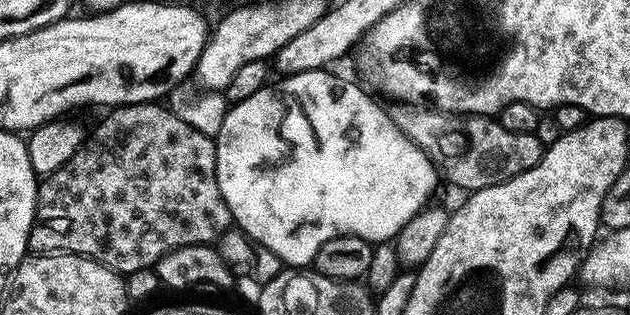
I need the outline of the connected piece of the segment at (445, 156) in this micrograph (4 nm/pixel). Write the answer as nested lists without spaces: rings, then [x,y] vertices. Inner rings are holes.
[[[470,115],[462,120],[465,121],[458,128],[453,128],[450,132],[437,132],[435,136],[444,175],[445,172],[449,175],[451,183],[458,184],[461,188],[469,188],[470,193],[475,193],[480,188],[507,182],[512,176],[531,170],[540,162],[543,145],[536,134],[512,132],[504,128],[500,122],[493,121],[492,124],[489,116]]]

